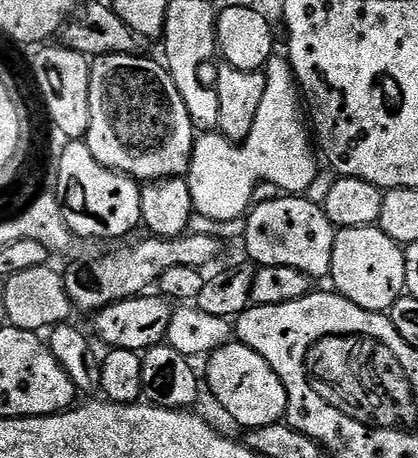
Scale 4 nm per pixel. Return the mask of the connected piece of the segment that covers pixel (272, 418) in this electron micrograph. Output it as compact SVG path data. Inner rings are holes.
M239 347L230 349L216 364L216 384L220 387L220 396L242 423L267 430L287 417L288 391L278 374L274 374L274 366L266 353L257 348Z

